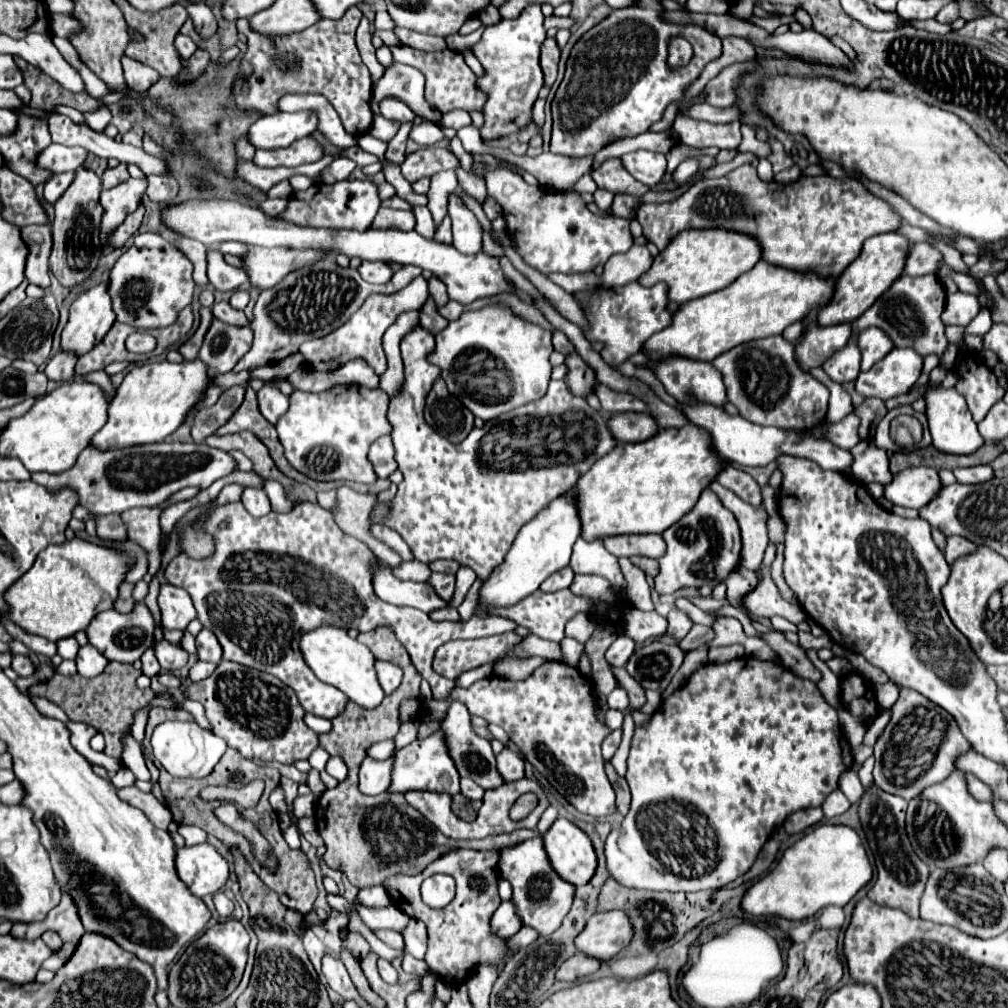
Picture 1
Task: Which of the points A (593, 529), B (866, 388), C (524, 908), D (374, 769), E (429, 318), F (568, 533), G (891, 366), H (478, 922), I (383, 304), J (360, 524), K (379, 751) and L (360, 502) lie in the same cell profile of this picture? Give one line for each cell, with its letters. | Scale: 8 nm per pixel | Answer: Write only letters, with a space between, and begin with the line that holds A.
A
B G
C
D
E
F
H
I
J L
K

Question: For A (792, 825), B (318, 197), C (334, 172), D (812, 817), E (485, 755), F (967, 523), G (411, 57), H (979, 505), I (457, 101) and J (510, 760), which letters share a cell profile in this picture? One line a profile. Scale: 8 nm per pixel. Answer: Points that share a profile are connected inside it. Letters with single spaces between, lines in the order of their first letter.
A D
B
C
E
F H
G I
J

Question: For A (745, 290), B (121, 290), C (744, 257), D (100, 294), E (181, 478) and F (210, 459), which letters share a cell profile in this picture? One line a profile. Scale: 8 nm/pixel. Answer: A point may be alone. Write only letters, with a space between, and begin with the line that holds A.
A
B
C
D
E F

